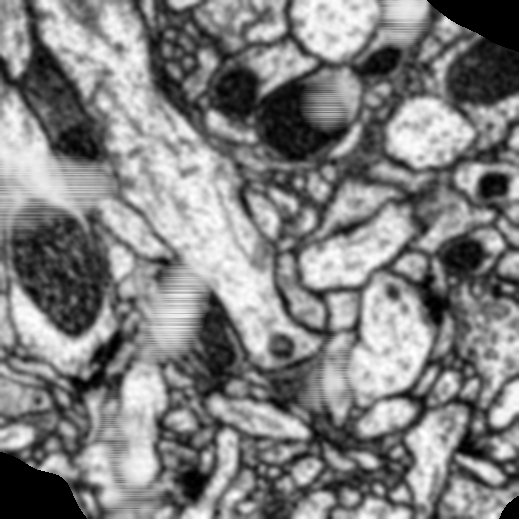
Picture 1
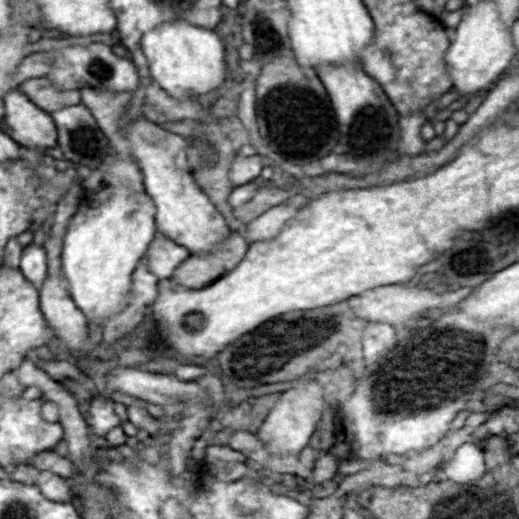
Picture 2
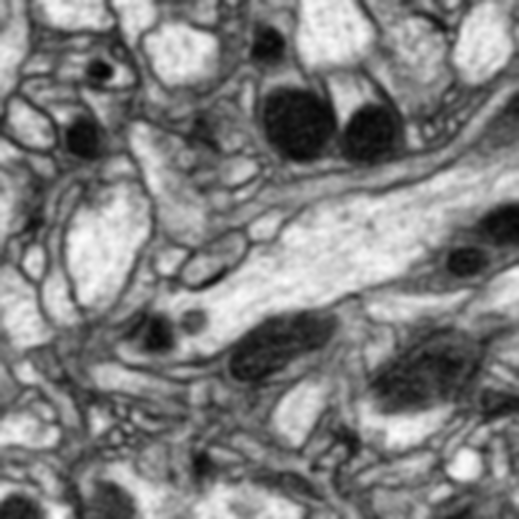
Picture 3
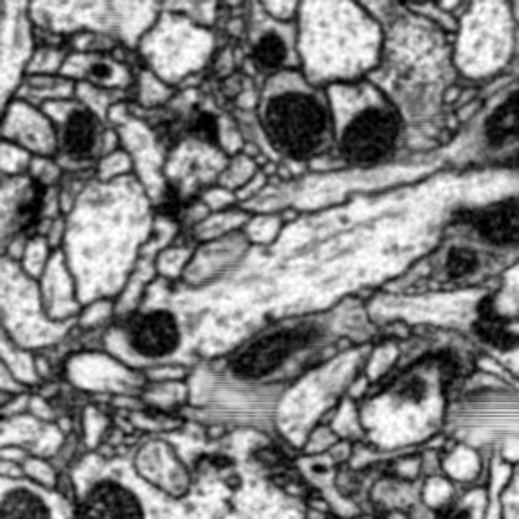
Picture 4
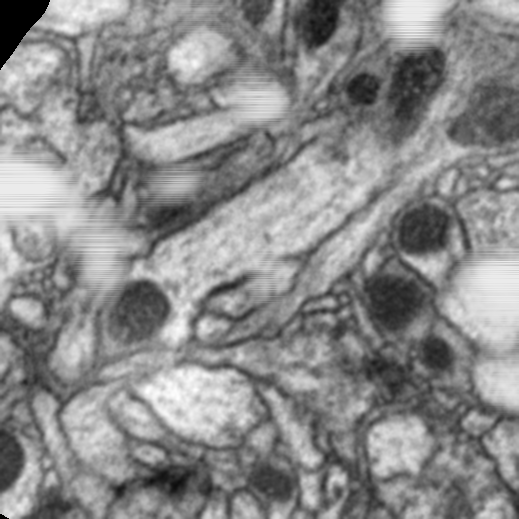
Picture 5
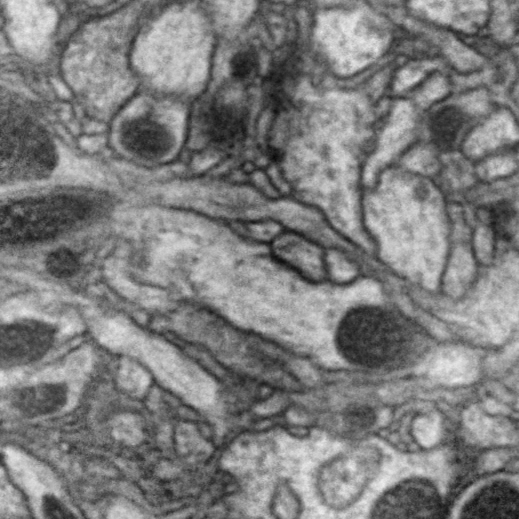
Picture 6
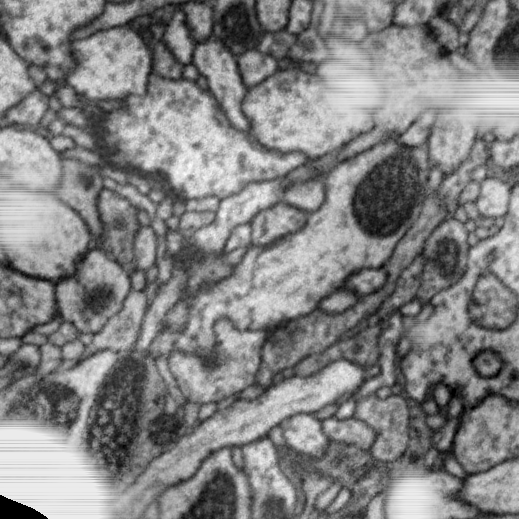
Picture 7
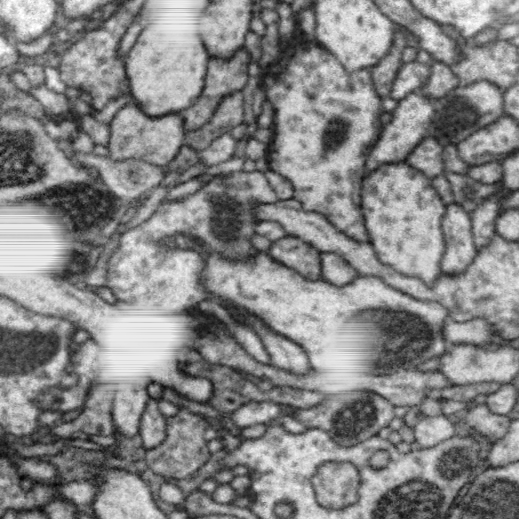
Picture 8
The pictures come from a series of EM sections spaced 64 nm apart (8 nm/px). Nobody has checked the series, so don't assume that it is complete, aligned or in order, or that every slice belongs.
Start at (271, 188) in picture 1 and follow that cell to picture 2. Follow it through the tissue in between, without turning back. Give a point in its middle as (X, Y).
(263, 201)

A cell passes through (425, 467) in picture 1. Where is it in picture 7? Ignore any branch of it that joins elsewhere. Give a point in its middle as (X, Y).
(414, 69)

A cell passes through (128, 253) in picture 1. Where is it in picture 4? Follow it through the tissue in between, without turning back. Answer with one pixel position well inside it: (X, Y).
(382, 359)

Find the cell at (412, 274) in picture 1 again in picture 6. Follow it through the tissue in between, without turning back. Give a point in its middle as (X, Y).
(419, 160)

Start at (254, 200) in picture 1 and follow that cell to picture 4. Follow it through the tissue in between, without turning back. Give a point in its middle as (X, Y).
(263, 229)

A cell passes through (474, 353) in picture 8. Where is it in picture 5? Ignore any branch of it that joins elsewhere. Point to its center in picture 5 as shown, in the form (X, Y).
(74, 351)

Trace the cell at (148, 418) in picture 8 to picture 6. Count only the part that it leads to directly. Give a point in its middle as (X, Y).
(159, 414)

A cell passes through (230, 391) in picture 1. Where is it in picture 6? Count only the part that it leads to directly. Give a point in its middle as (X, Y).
(279, 402)

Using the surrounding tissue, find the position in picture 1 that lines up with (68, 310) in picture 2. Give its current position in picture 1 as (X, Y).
(393, 405)

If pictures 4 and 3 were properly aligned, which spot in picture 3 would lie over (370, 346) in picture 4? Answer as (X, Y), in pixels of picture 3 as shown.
(370, 346)

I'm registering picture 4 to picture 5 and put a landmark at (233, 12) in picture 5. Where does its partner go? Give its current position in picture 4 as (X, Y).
(454, 414)

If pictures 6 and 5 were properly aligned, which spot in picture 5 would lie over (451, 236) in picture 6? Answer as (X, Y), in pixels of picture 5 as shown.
(178, 434)

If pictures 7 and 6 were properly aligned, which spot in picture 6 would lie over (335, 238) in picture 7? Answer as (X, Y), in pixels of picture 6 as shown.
(316, 314)

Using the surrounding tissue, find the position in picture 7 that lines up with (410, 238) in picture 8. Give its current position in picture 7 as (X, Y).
(317, 119)

